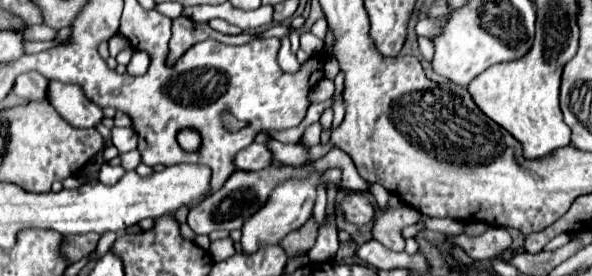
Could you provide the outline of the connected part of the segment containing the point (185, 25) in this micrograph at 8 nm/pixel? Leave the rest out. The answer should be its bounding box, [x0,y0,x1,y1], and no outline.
[169,18,257,64]

